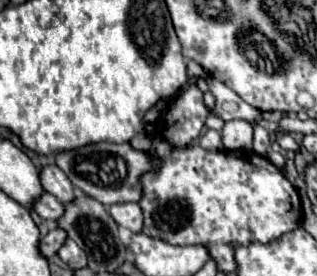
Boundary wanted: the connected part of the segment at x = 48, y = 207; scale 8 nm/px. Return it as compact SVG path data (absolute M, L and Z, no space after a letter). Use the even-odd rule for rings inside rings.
M44 192L42 198L38 198L38 202L34 206L34 212L38 212L38 216L44 218L44 220L56 222L64 214L64 204L56 196Z

